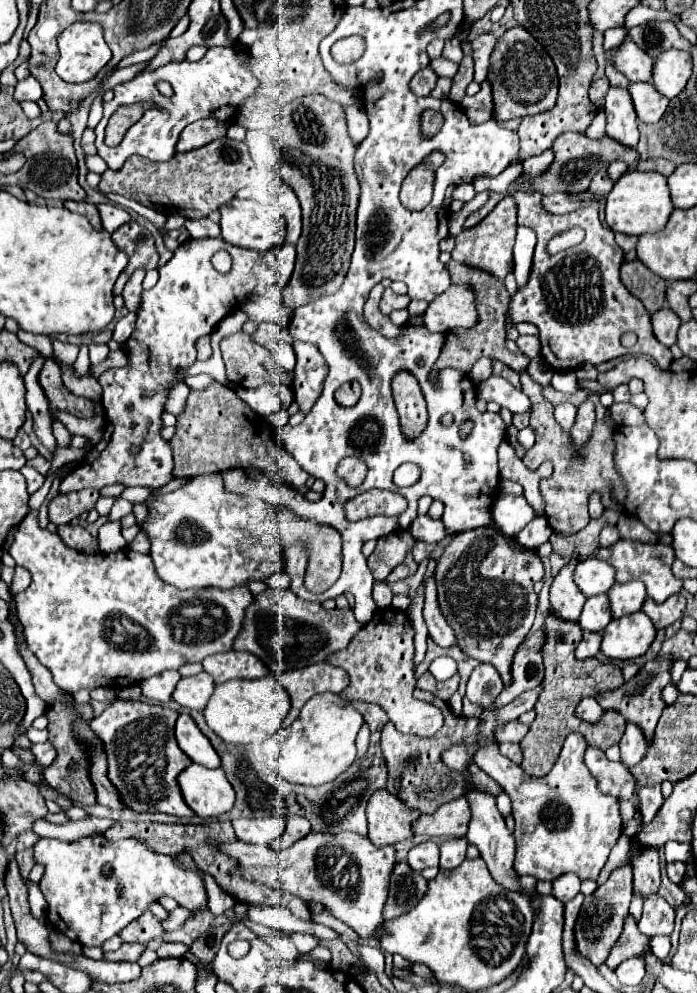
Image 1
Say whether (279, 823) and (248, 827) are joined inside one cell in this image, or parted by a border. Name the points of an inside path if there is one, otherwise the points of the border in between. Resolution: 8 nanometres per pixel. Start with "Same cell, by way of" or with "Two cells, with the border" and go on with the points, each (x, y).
Same cell, by way of (256, 832)

